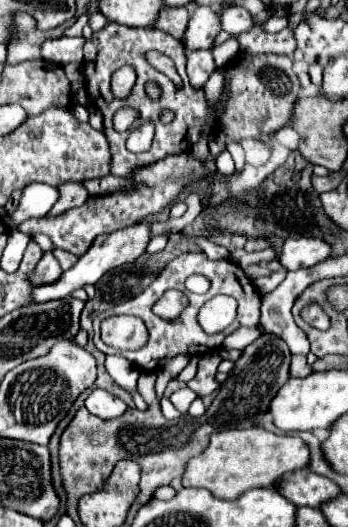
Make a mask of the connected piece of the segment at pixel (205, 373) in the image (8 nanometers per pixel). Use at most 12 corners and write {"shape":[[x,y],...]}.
{"shape":[[218,351],[206,353],[198,373],[188,387],[206,397],[220,383],[216,371],[222,357]]}

